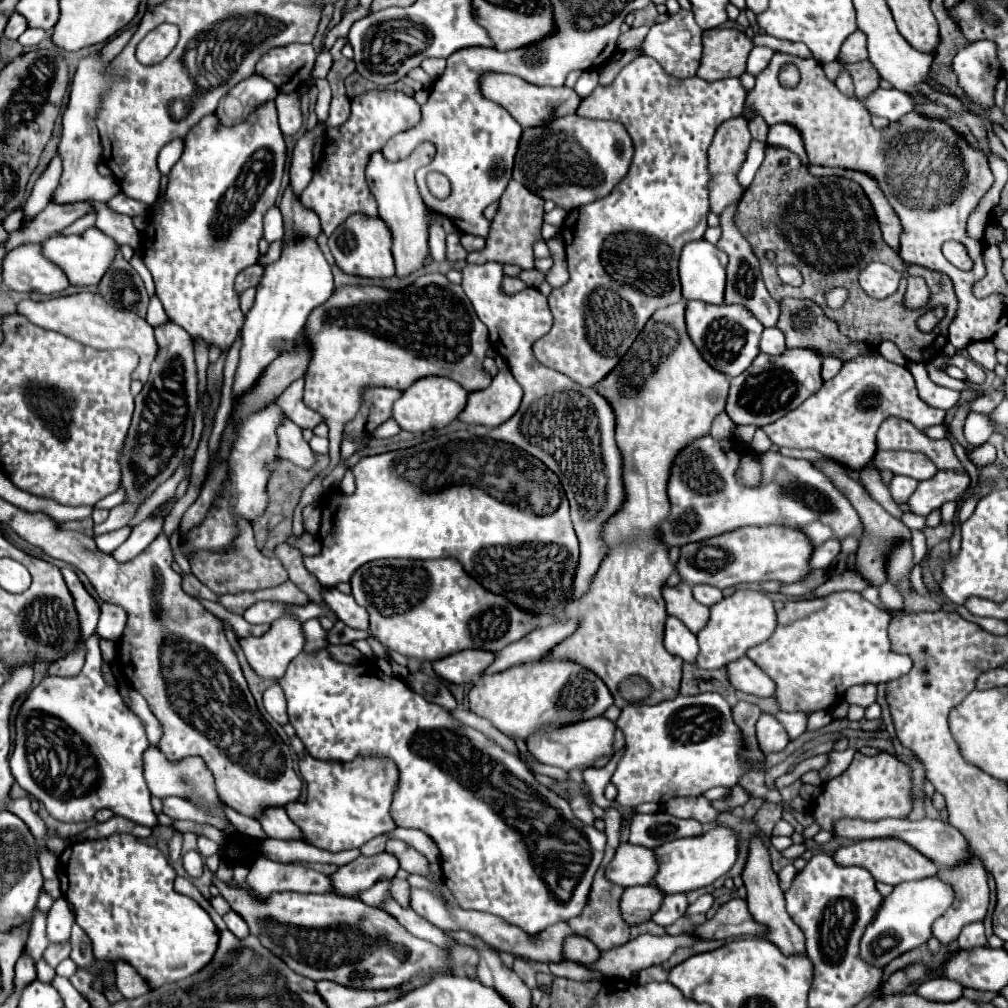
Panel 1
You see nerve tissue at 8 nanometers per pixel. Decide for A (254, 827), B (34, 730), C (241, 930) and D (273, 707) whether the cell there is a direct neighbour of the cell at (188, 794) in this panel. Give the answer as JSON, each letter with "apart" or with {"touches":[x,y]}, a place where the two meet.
{"A":{"touches":[230,821]},"B":{"touches":[143,772]},"C":"apart","D":"apart"}

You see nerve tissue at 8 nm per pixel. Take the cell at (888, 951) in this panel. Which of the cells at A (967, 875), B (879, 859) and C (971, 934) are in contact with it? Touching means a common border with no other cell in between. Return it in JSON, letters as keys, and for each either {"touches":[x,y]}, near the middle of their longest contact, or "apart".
{"A":{"touches":[948,907]},"B":{"touches":[915,879]},"C":"apart"}

